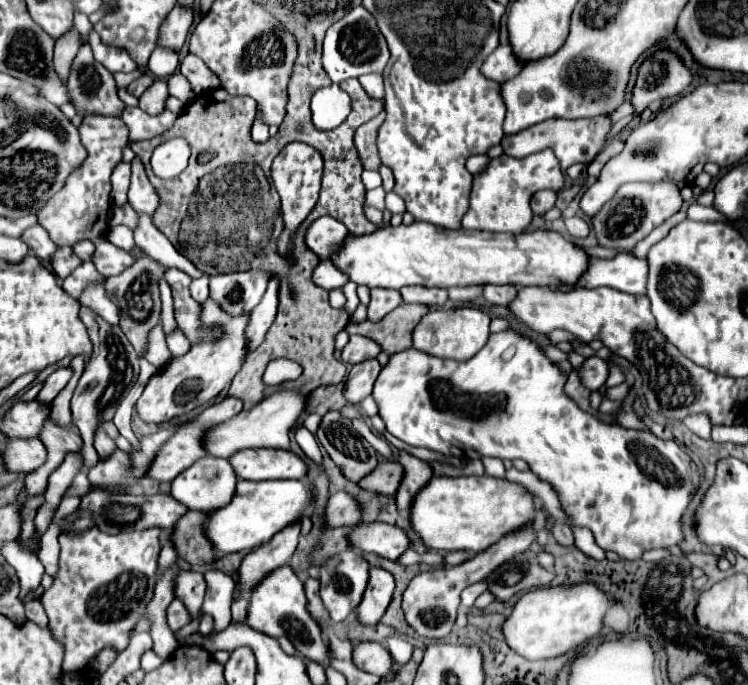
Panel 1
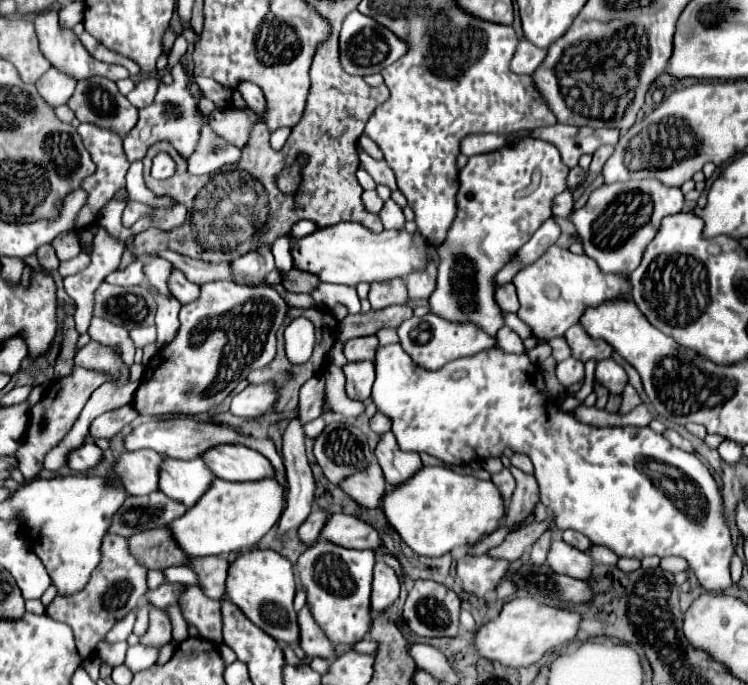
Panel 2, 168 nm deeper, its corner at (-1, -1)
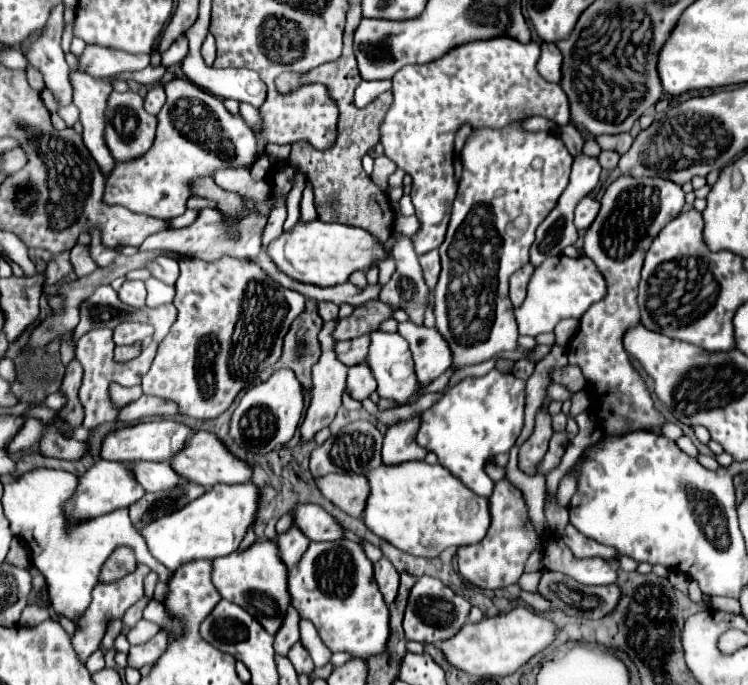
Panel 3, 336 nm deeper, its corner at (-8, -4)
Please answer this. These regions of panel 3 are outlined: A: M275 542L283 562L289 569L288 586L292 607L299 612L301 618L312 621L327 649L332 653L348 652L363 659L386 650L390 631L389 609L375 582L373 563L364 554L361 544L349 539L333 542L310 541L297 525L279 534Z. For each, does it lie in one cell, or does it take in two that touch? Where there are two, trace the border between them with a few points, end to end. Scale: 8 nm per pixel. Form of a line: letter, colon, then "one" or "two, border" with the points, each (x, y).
A: two, border (311, 541), (297, 564), (289, 569)

